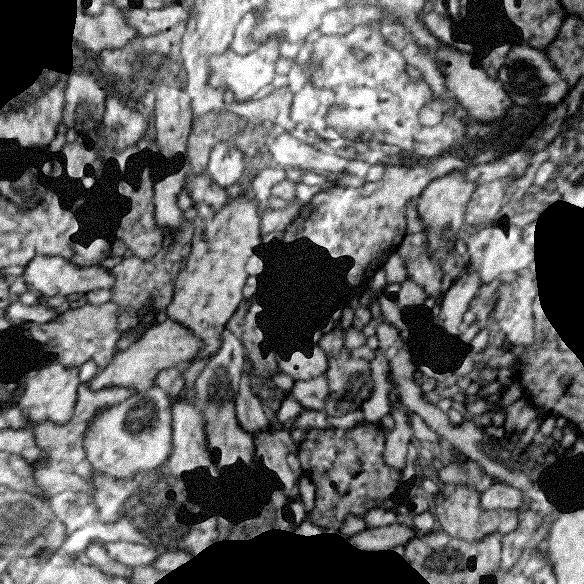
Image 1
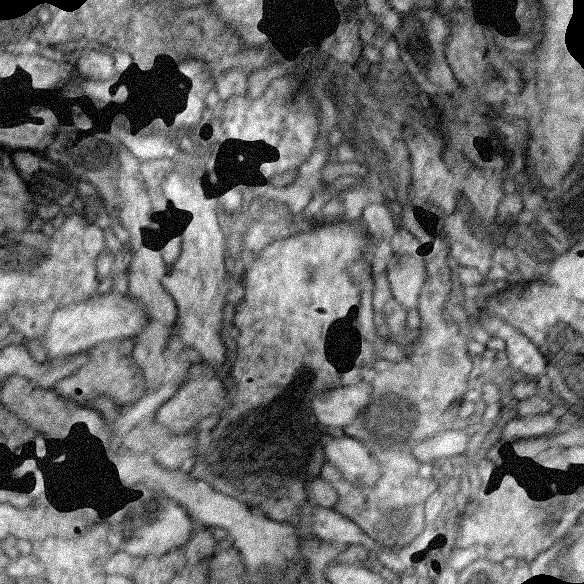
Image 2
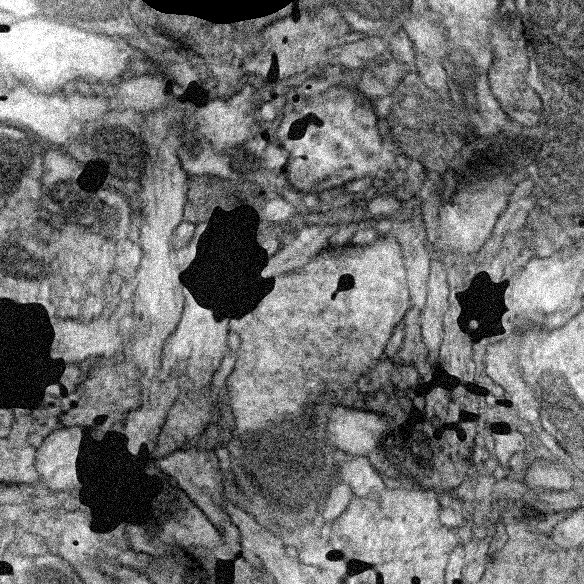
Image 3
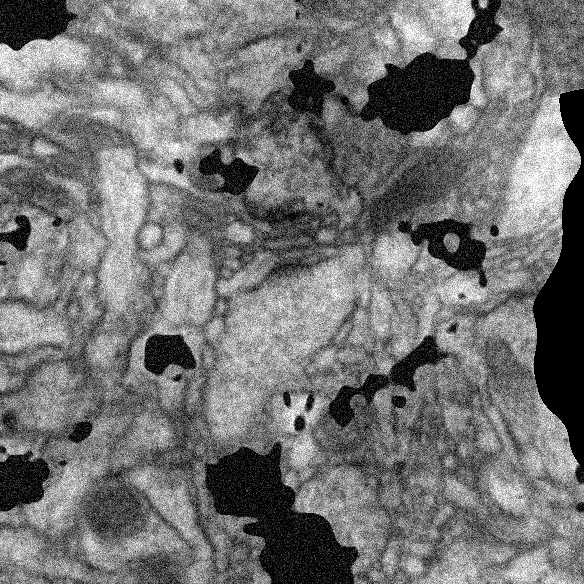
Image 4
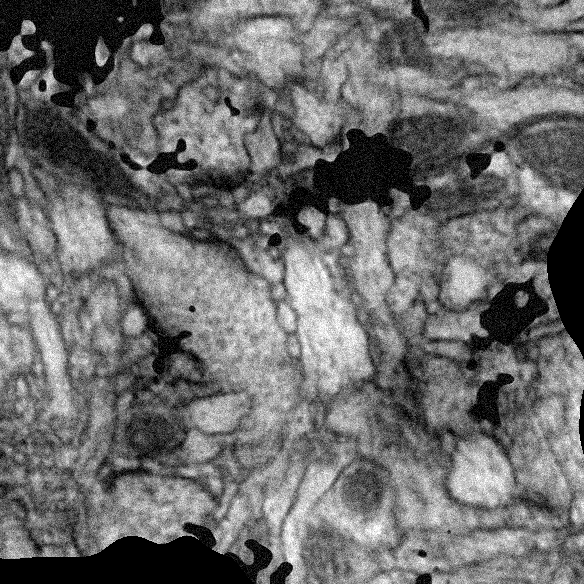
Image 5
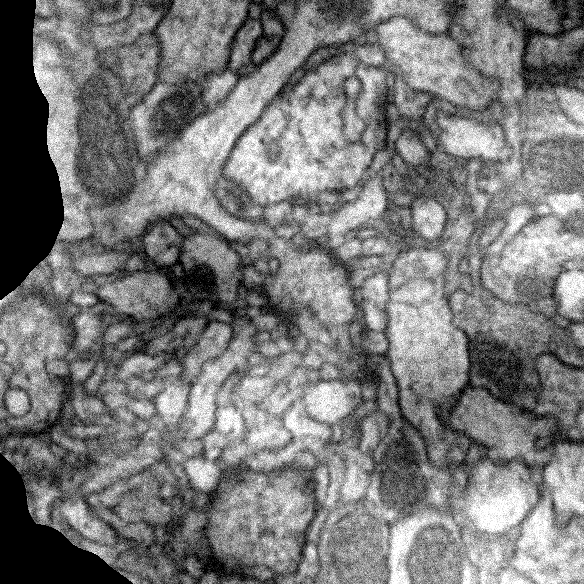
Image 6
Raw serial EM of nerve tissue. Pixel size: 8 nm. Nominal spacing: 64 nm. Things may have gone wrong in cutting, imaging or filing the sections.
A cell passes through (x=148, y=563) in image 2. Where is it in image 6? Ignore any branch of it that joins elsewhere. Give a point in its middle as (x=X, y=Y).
(x=490, y=554)

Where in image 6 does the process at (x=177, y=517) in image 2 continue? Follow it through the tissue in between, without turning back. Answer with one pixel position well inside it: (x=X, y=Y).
(x=496, y=497)

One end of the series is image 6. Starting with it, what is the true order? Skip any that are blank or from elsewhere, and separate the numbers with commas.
6, 1, 5, 4, 3, 2

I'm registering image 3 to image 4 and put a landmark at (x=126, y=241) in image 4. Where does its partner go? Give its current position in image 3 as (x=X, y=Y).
(x=159, y=247)

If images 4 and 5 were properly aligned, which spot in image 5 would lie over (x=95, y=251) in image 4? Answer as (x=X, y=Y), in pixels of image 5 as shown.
(x=393, y=255)

